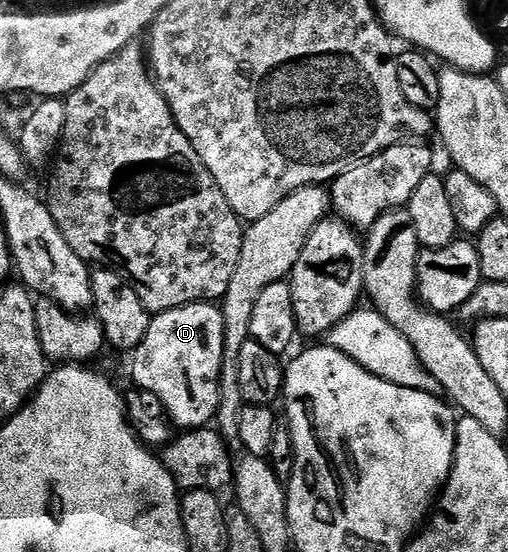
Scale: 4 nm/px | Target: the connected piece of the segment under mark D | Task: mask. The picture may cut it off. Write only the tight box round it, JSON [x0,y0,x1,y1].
[131,303,225,430]

